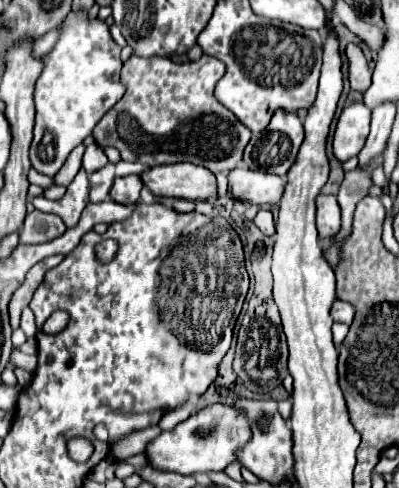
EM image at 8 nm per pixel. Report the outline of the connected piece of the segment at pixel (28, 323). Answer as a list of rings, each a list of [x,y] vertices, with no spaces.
[[[24,308],[22,310],[22,330],[26,332],[26,336],[28,336],[28,344],[32,344],[34,346],[34,334],[36,334],[36,326],[34,326],[34,314],[32,314],[32,310],[30,308]]]

